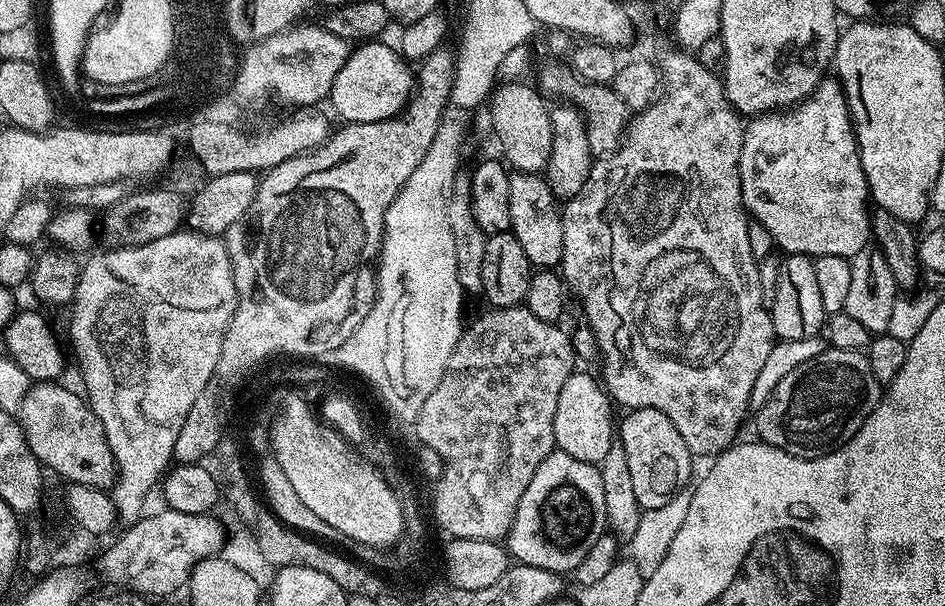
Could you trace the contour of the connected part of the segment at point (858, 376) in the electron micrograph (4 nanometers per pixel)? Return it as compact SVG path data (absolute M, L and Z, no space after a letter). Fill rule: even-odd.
M828 346L822 354L810 358L810 362L802 362L798 370L790 370L790 374L786 374L786 378L778 382L770 398L755 413L759 439L778 450L786 450L786 454L791 456L825 456L827 452L842 447L850 442L850 438L854 438L854 434L858 434L862 422L870 418L881 399L882 386L870 370L867 355L863 351L851 352Z

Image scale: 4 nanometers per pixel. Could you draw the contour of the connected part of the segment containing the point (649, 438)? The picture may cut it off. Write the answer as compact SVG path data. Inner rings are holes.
M633 408L624 421L618 424L618 442L626 450L626 462L634 485L634 498L638 498L641 509L666 506L678 490L689 483L692 476L692 451L682 442L682 434L662 410Z

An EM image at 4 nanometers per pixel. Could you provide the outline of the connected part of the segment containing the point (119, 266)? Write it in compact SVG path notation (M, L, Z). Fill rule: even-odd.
M181 230L174 234L166 234L166 238L148 238L143 242L127 246L112 246L105 252L93 251L87 257L88 265L83 265L80 282L76 286L76 298L70 308L72 312L72 344L76 347L76 356L80 359L80 366L84 370L84 388L88 405L98 414L102 426L106 430L106 438L116 458L116 479L110 489L110 495L116 504L116 515L121 525L136 523L145 515L144 503L152 492L152 487L161 483L162 477L169 471L173 463L174 442L178 442L178 434L186 422L186 414L190 414L190 406L198 402L198 398L209 391L216 375L218 358L222 354L222 342L226 330L236 313L239 302L238 290L234 284L234 270L230 262L228 247L220 236L207 236L204 232L195 230Z

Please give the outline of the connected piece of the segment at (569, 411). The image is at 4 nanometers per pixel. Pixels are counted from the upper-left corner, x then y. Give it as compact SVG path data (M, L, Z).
M573 371L558 394L558 410L554 410L554 438L559 451L578 458L578 462L599 465L614 443L614 420L612 424L613 401L599 379L588 372Z

